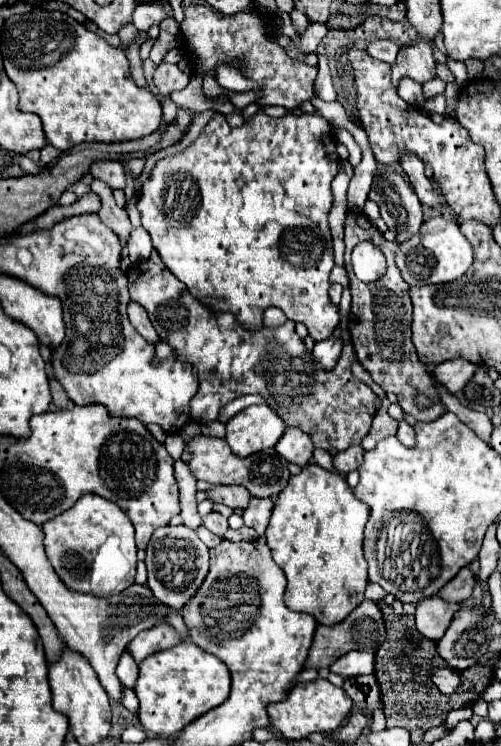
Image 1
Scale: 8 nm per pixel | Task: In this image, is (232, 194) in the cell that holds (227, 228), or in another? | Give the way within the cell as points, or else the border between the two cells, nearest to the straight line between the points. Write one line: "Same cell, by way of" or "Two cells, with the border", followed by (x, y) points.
Same cell, by way of (234, 212)

